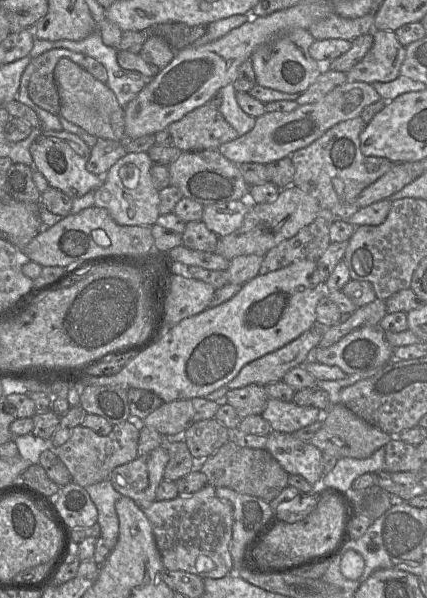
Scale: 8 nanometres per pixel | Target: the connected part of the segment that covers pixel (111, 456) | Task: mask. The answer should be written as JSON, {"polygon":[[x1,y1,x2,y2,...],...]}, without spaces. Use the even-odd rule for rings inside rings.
{"polygon":[[131,415,128,420,113,425,112,431,105,436,99,435,92,429,79,425,74,428,71,437,61,446,53,448,51,450,56,454,59,459,67,467,71,474,72,482,82,486,87,487,92,484,99,483,104,480,108,480,111,472,118,466,126,464,134,460,137,456,137,446,139,439,140,425,135,424,134,420,140,420,138,418,133,418]]}

